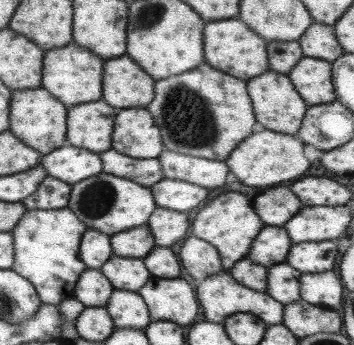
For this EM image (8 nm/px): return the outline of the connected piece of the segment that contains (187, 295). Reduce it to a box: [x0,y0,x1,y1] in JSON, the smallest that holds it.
[136,276,199,325]

